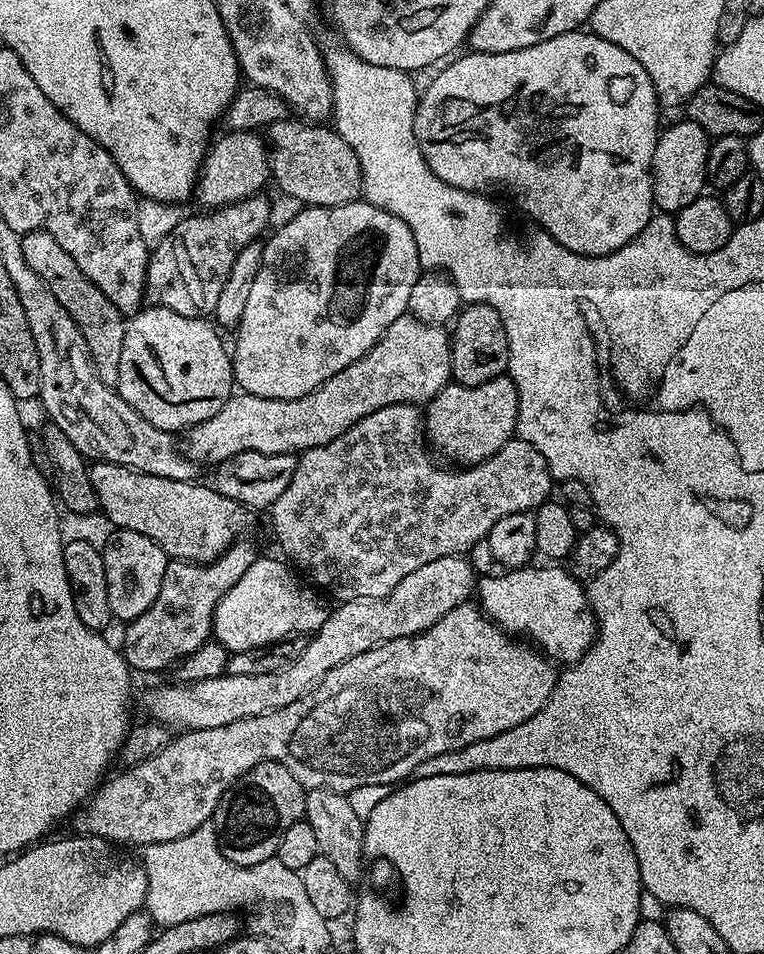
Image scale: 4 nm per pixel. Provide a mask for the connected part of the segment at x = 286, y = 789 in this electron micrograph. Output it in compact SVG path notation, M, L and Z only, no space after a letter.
M273 760L254 766L229 788L216 807L214 823L222 854L238 866L254 866L273 859L282 834L294 822L304 819L305 795L306 790L286 766Z

